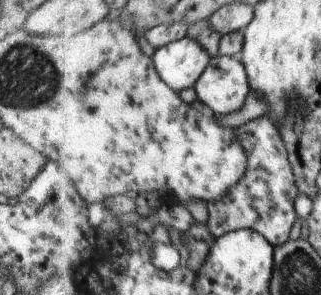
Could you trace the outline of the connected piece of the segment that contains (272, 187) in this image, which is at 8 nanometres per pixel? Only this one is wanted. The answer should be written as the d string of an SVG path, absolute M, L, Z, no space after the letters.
M268 114L236 130L241 145L245 146L249 154L248 172L225 197L208 204L209 219L206 225L217 239L240 229L251 228L265 234L273 245L283 245L291 239L291 229L301 218L295 209L295 199L301 191L297 185L288 143L281 135L279 125Z

